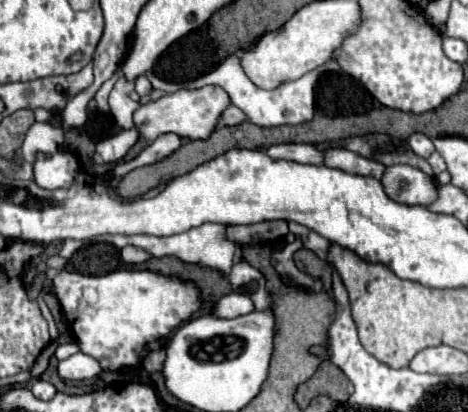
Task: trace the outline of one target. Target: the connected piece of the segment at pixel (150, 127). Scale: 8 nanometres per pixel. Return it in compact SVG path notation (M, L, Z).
M206 85L202 89L180 89L176 93L168 93L158 101L142 105L134 113L136 129L140 137L146 141L154 141L164 133L176 133L178 137L186 139L208 139L212 131L218 127L218 117L232 105L228 93L214 85Z

